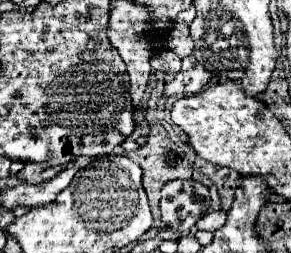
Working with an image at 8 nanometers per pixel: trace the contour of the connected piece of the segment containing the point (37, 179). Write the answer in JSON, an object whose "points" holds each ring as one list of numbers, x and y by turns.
{"points":[[26,162,26,164,24,164,24,170,18,172,18,178,22,178,22,180,28,182,28,184,40,184,40,182,52,180,60,170,62,170,60,166,56,166,56,168,46,168,44,164]]}

